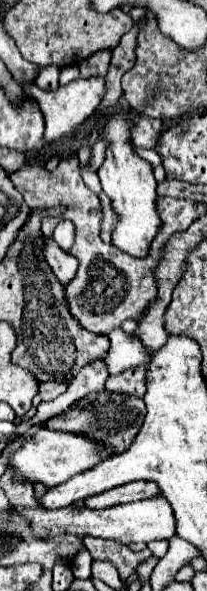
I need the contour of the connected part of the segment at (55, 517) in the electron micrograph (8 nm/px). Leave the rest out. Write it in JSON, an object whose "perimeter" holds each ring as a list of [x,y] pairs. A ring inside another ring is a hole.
{"perimeter":[[[156,496],[140,502],[110,506],[104,510],[90,510],[84,506],[66,506],[58,510],[40,510],[40,508],[16,508],[16,514],[32,522],[32,534],[38,540],[48,540],[58,534],[76,534],[78,538],[94,536],[104,540],[114,540],[120,544],[132,542],[152,542],[152,540],[170,540],[174,536],[174,516],[166,498]]]}

